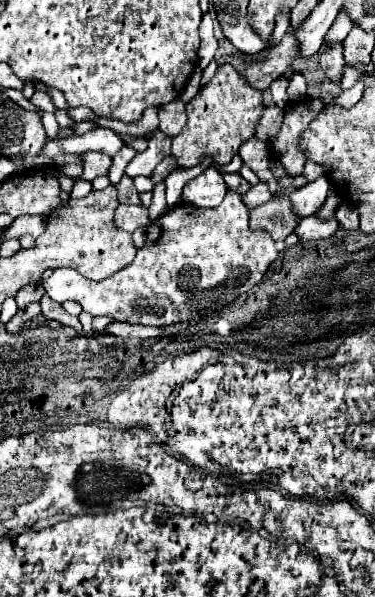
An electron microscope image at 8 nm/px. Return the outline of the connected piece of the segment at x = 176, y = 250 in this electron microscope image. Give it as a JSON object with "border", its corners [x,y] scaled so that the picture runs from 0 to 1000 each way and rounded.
{"border":[[[627,318],[600,325],[600,335],[573,348],[520,348],[509,342],[467,342],[429,365],[408,369],[387,389],[387,412],[365,415],[360,436],[328,452],[307,456],[280,469],[232,469],[205,452],[152,449],[120,472],[120,489],[147,506],[195,503],[221,513],[227,523],[248,529],[296,529],[344,543],[381,546],[440,546],[499,536],[552,533],[547,526],[573,526],[616,503],[659,492],[685,472],[696,472],[717,442],[739,432],[744,419],[733,402],[701,382],[675,385],[664,379],[664,348],[648,338],[648,328]]]}

